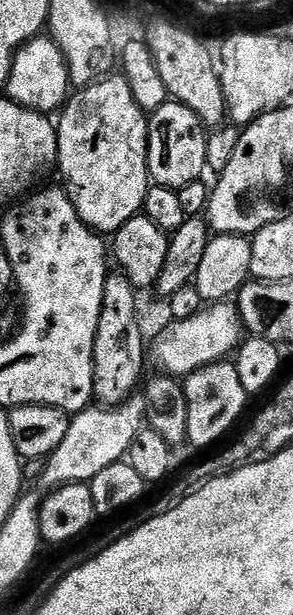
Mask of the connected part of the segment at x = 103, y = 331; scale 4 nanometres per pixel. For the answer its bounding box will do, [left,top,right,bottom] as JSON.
[93,270,145,410]

